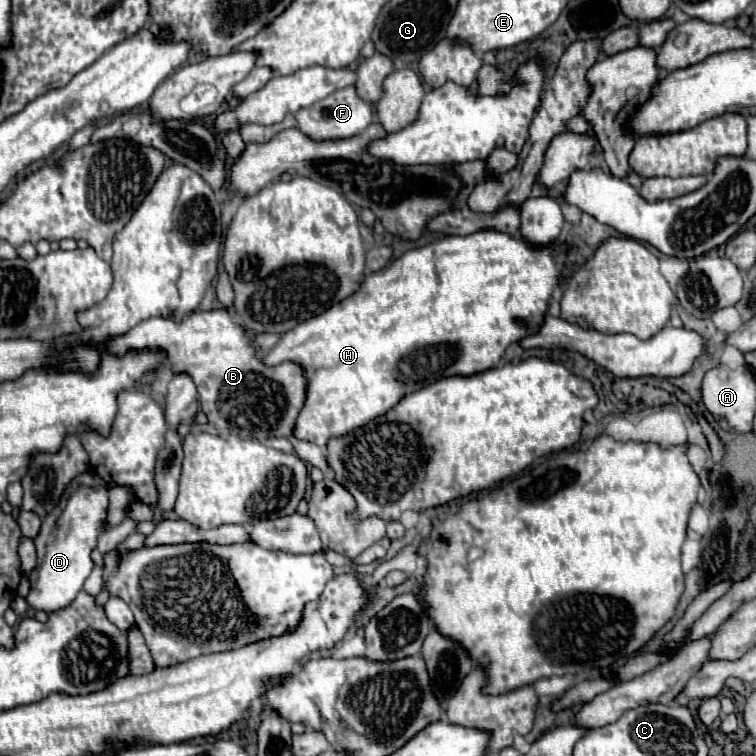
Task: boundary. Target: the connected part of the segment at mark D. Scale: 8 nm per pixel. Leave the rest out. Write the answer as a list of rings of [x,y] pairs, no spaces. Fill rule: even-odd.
[[[95,473],[79,475],[61,497],[61,503],[43,519],[41,533],[35,539],[37,547],[37,567],[33,569],[29,581],[31,589],[25,597],[33,611],[53,613],[71,605],[77,593],[83,589],[83,581],[89,577],[95,563],[91,561],[91,551],[97,545],[97,537],[105,527],[107,517],[107,487]]]

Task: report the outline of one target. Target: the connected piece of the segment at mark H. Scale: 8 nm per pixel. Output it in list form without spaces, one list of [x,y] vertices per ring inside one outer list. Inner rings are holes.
[[[481,229],[477,233],[471,235],[449,235],[449,237],[441,237],[435,243],[429,243],[425,247],[415,247],[407,253],[403,253],[399,259],[395,259],[391,265],[387,265],[385,269],[371,273],[365,277],[365,281],[361,283],[361,289],[357,293],[353,293],[353,297],[347,297],[345,301],[341,301],[341,305],[333,305],[329,307],[325,313],[303,321],[301,325],[297,325],[295,329],[287,331],[279,343],[265,355],[265,365],[279,365],[283,361],[295,361],[299,365],[305,367],[307,371],[307,401],[305,407],[301,409],[299,417],[297,417],[297,425],[293,429],[297,439],[305,439],[311,443],[317,443],[319,447],[325,447],[327,441],[331,437],[339,437],[345,435],[365,423],[369,423],[371,419],[375,419],[377,415],[387,413],[391,407],[395,407],[399,403],[401,397],[405,397],[407,393],[419,391],[427,385],[431,385],[433,381],[439,381],[441,377],[449,377],[449,375],[473,375],[485,369],[491,369],[495,365],[499,365],[505,349],[515,343],[521,341],[527,335],[533,335],[539,331],[539,327],[545,321],[547,315],[547,307],[549,307],[549,299],[553,295],[553,289],[557,285],[561,285],[561,277],[563,277],[563,267],[565,267],[565,259],[567,259],[567,245],[561,243],[559,245],[559,253],[553,253],[553,247],[535,247],[531,243],[527,243],[523,237],[513,237],[509,233],[501,233],[495,229]]]

